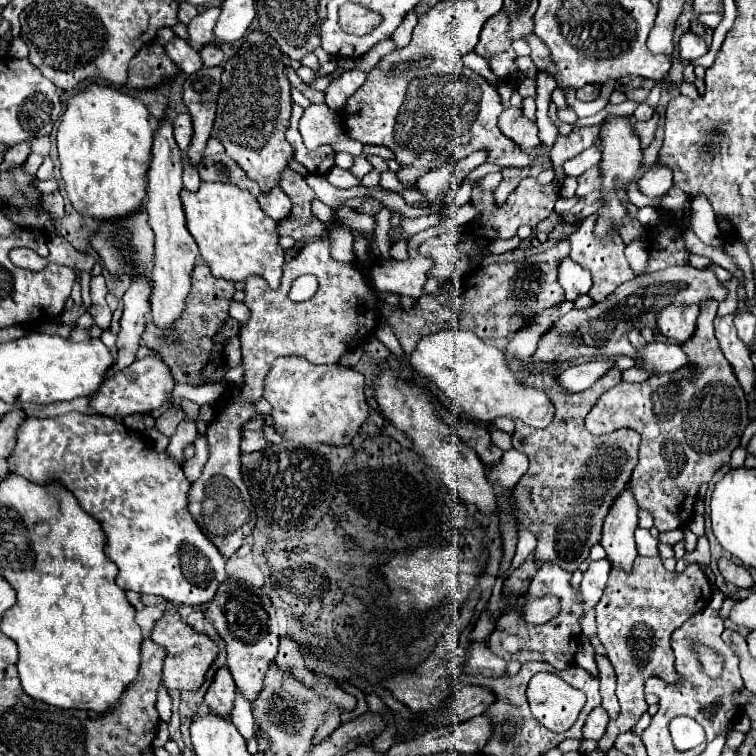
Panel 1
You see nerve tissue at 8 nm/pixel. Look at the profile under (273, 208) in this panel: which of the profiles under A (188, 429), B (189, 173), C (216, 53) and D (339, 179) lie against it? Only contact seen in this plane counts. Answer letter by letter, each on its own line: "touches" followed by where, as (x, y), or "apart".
A: apart
B: apart
C: apart
D: apart

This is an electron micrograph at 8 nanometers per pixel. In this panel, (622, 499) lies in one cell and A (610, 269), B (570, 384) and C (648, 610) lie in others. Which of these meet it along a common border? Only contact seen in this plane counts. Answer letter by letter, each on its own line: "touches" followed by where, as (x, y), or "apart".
A: apart
B: apart
C: touches (623, 569)

